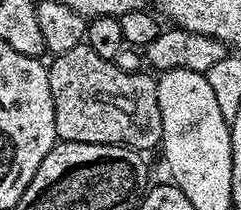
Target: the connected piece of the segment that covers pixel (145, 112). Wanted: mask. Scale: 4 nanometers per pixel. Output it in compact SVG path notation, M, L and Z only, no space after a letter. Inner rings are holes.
M80 44L72 51L64 51L49 62L48 83L52 87L52 107L56 115L58 141L123 145L129 149L157 150L162 143L162 120L158 102L158 82L149 72L129 73L118 68L114 61L100 59L92 47Z

